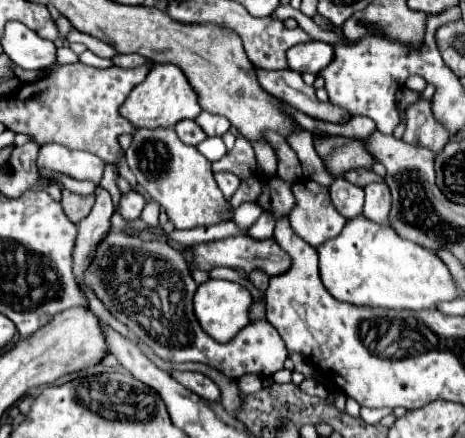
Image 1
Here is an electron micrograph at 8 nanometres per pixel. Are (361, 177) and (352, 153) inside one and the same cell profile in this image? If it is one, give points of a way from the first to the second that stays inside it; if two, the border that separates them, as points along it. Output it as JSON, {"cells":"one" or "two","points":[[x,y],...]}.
{"cells":"two","points":[[343,176],[343,173],[349,172],[351,169],[372,169]]}

